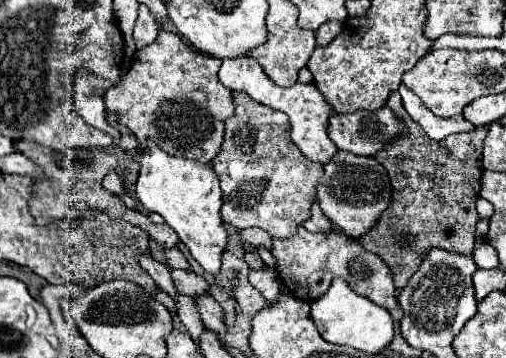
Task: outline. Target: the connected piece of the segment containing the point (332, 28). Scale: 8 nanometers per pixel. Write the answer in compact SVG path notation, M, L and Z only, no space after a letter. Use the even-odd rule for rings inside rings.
M326 21L324 25L320 25L320 27L316 29L316 45L318 45L318 47L330 45L330 41L332 41L336 35L340 35L340 31L342 31L342 23L338 23L338 21Z

